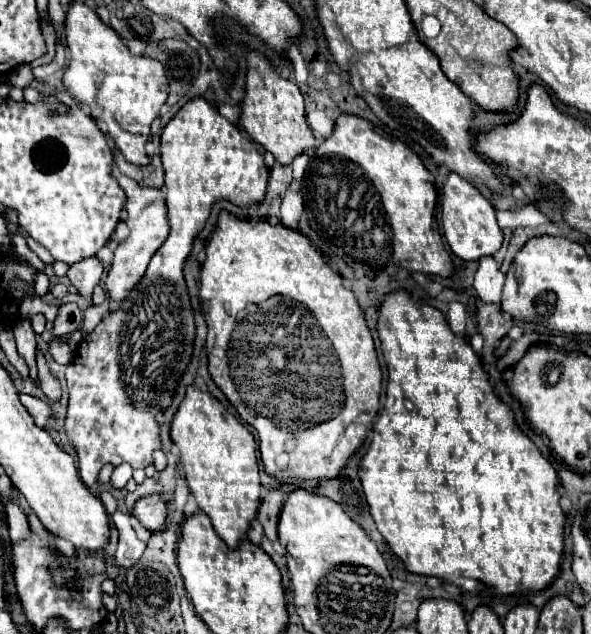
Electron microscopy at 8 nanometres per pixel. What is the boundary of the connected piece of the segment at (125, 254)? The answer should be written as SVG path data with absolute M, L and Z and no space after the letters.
M114 168L114 178L122 186L122 190L126 192L126 212L128 212L126 226L130 228L130 236L114 252L114 262L112 262L108 276L106 276L106 292L114 302L122 302L130 294L130 290L138 284L140 276L144 276L150 258L166 240L166 236L170 232L170 224L168 224L166 196L162 190L138 186L132 178L124 176L118 168Z

